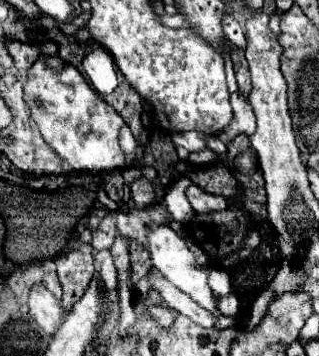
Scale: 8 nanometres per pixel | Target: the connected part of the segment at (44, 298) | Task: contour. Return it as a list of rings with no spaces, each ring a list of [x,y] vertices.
[[[42,284],[30,288],[28,308],[30,308],[30,316],[34,318],[34,322],[46,334],[54,334],[58,330],[58,326],[64,322],[64,312],[60,308],[60,300]]]

